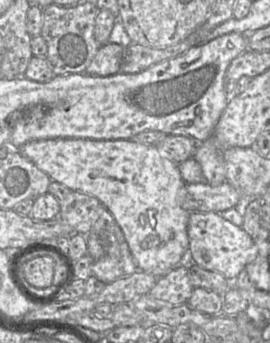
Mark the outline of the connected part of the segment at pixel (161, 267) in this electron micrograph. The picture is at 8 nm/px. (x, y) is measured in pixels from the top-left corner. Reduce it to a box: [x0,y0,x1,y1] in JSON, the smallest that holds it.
[18,138,191,277]

